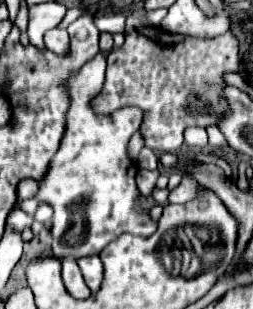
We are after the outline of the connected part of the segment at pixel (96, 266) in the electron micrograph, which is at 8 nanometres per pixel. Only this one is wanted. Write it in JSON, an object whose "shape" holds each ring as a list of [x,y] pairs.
{"shape":[[[99,256],[79,258],[77,264],[79,264],[79,268],[83,272],[83,278],[85,278],[87,286],[91,288],[91,292],[97,292],[99,286],[101,286],[101,280],[103,280],[103,264],[101,264]]]}

